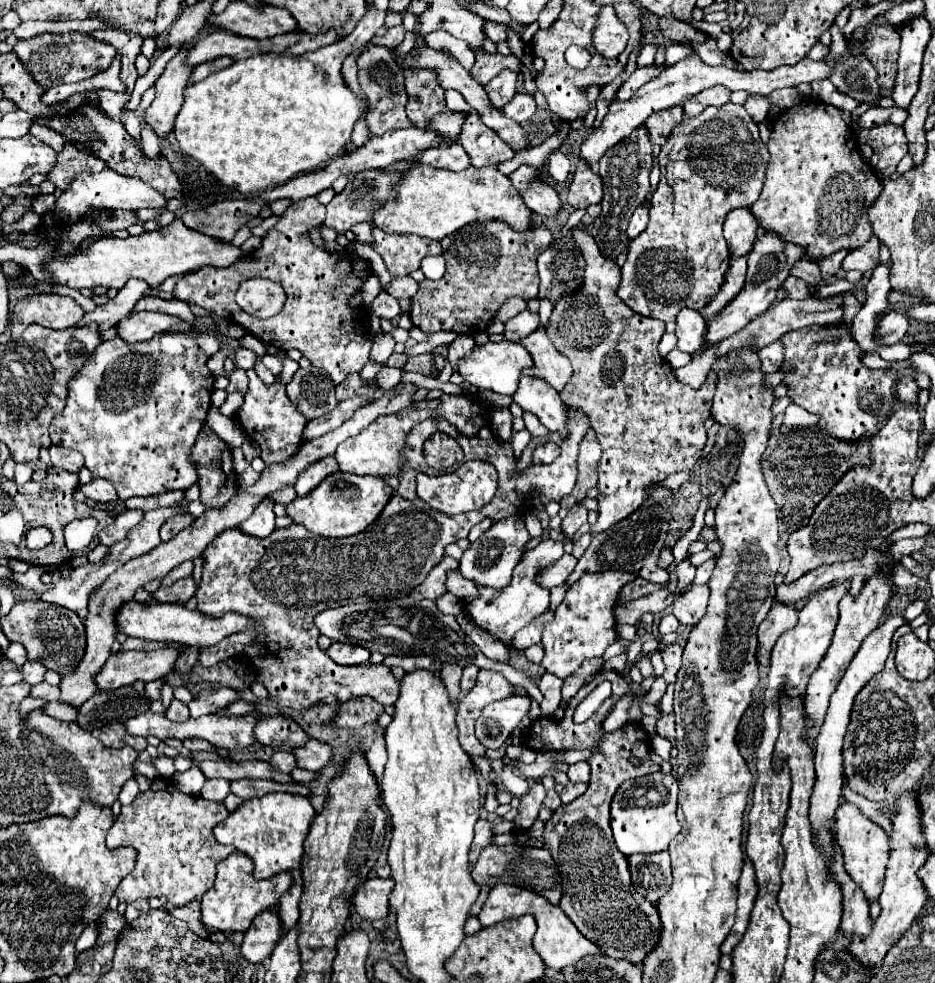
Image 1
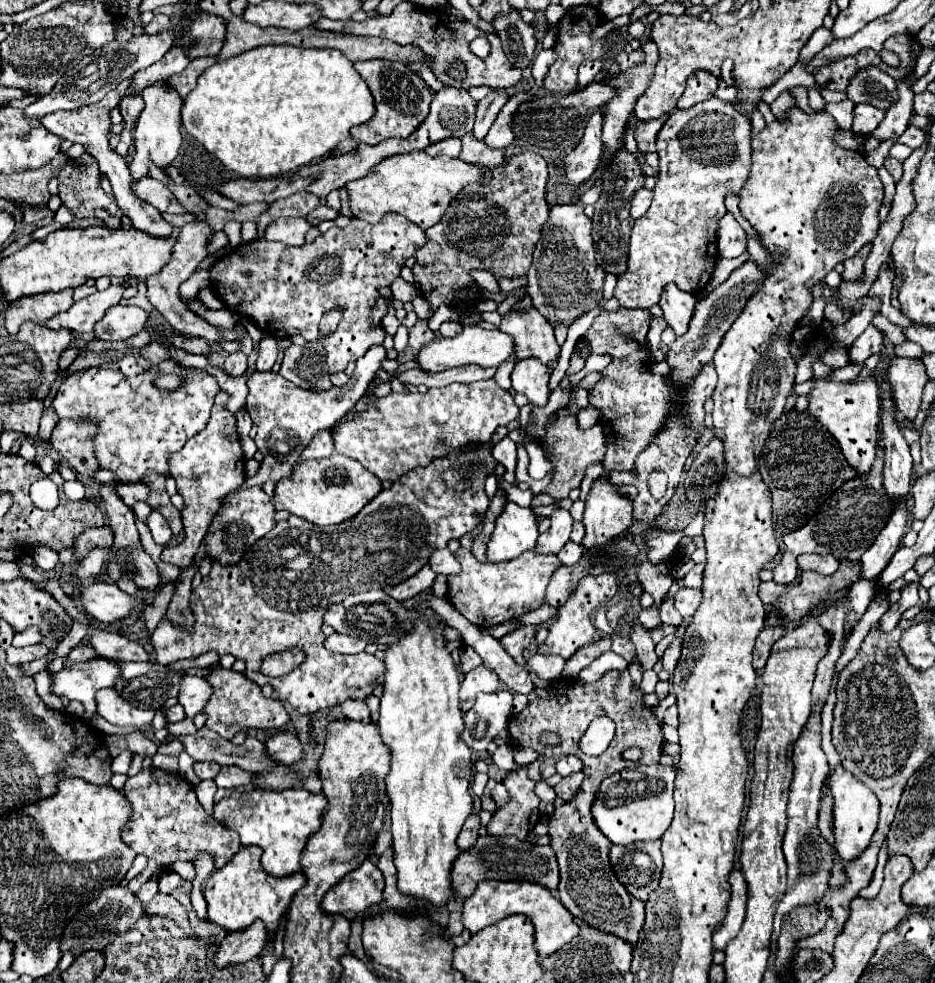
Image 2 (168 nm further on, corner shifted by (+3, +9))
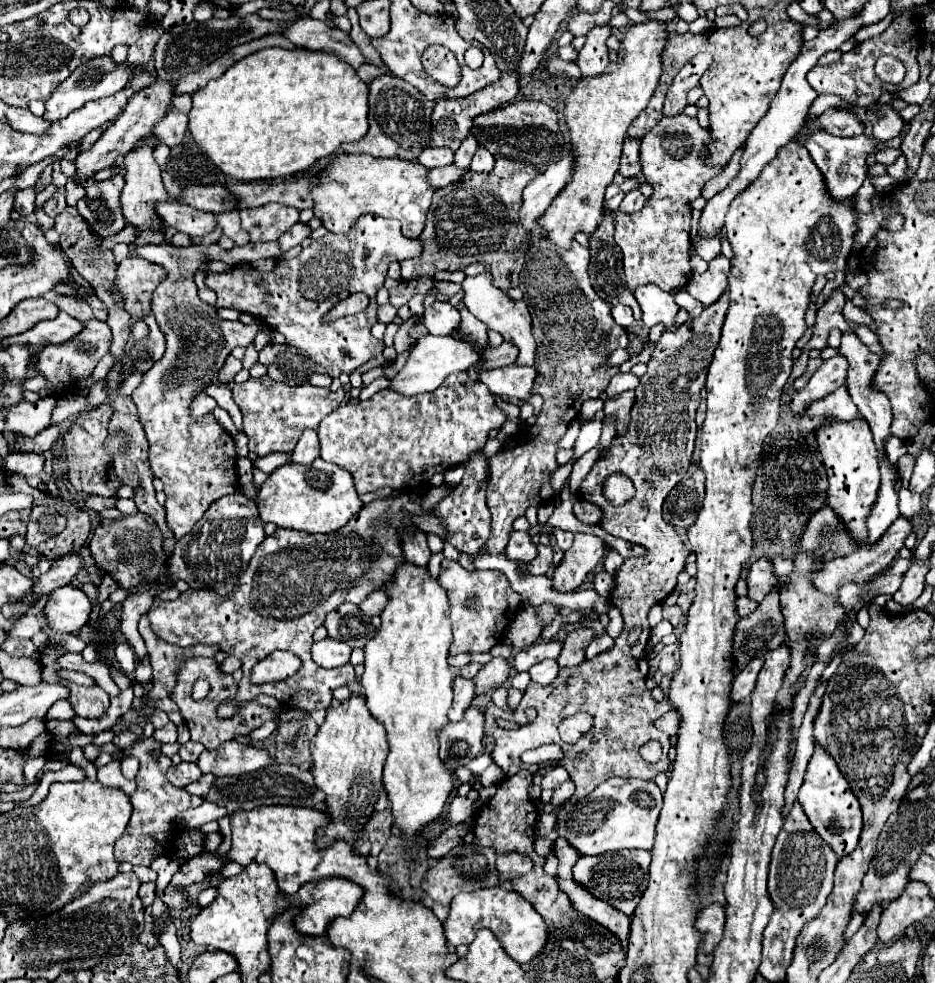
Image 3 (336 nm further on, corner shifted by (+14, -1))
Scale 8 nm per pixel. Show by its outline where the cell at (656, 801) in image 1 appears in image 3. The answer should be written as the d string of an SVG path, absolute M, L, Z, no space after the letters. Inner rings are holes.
M609 778L573 806L561 808L545 804L543 812L557 814L559 830L551 834L551 840L555 840L559 834L567 838L569 844L573 844L581 854L599 856L603 852L623 849L651 850L661 806L663 796L655 782L639 778Z

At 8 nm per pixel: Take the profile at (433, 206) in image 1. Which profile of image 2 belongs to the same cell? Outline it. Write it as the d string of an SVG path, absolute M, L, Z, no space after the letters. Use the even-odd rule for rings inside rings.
M410 152L384 158L380 164L376 164L376 168L372 168L372 172L368 172L368 176L348 182L344 190L348 192L350 212L358 220L376 224L386 214L396 212L406 216L410 222L418 224L422 230L428 230L440 220L452 198L466 184L478 182L480 178L482 166L474 166L458 158L432 158L426 152Z

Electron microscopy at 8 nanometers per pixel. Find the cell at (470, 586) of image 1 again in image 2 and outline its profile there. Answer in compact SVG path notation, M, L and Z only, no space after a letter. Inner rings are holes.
M442 548L438 552L432 552L430 560L428 560L428 566L436 572L436 574L444 574L444 576L450 576L450 574L456 574L460 572L460 564L456 562L454 554L448 550L448 548Z

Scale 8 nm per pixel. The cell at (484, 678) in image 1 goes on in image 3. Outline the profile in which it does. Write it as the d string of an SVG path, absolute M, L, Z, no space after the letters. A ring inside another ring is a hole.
M457 676L453 682L453 706L449 710L449 720L457 722L463 718L465 710L471 706L475 698L475 682Z

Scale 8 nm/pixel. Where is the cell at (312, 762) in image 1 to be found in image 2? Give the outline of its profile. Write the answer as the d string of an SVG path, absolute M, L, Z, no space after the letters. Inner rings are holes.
M278 732L278 734L270 736L264 742L264 748L270 758L274 758L276 762L282 762L282 764L294 764L302 758L300 740L296 738L296 734L290 734L290 732Z

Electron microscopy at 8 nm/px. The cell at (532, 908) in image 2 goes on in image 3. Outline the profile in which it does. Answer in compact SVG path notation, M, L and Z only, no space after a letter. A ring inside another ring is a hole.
M507 886L485 888L473 894L457 894L457 898L453 898L451 902L451 912L449 918L443 922L443 928L447 942L453 946L471 944L471 938L479 928L489 928L497 932L505 952L519 964L527 964L537 954L541 954L549 938L549 930L543 916L531 906L531 902L527 902L519 892Z

